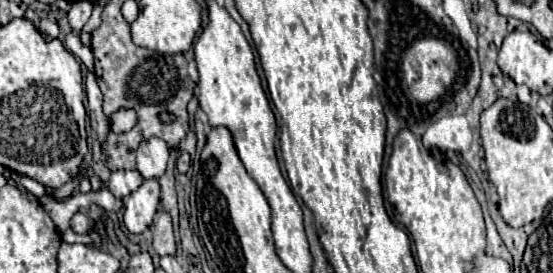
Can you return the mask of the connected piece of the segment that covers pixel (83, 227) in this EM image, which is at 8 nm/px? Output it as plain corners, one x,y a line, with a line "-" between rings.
77,212
73,218
71,218
71,230
77,232
77,234
87,234
89,230
89,218
81,212

